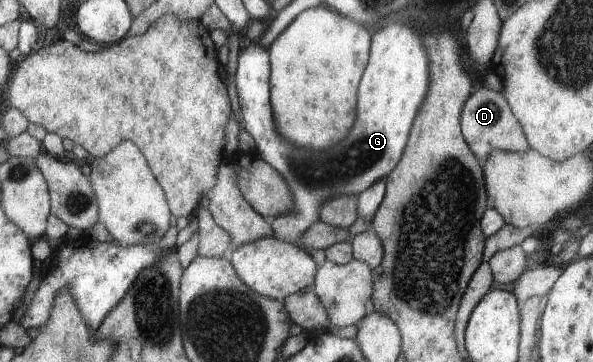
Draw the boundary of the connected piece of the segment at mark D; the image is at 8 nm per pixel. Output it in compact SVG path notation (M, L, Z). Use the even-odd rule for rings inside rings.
M479 85L476 92L471 94L463 106L462 131L464 138L467 139L471 149L478 158L481 158L481 161L486 160L488 154L496 149L526 152L531 148L527 141L526 132L523 130L523 125L515 117L507 97L504 96L502 91L494 92L484 85Z

